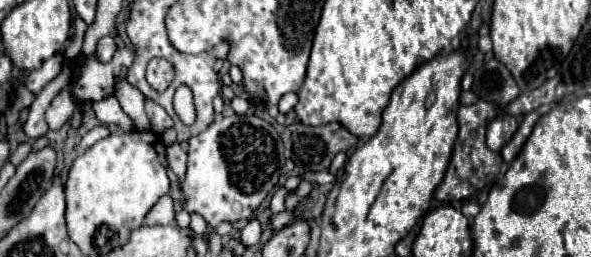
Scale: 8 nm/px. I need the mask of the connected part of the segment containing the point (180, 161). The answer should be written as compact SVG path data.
M171 143L165 147L167 151L167 161L169 161L169 167L173 169L173 173L177 177L183 179L185 175L185 167L187 167L187 151L179 145L179 143Z

